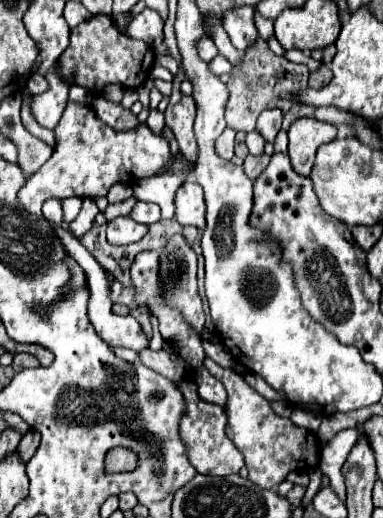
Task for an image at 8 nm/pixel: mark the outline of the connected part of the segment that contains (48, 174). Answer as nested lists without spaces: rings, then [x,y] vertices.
[[[68,103],[66,111],[58,123],[58,127],[54,129],[56,135],[56,149],[52,153],[52,157],[40,167],[38,173],[34,173],[32,177],[28,177],[26,185],[20,189],[20,203],[24,203],[26,211],[32,215],[42,215],[42,203],[48,197],[58,197],[58,199],[66,199],[66,197],[106,197],[108,189],[114,183],[130,183],[130,175],[134,179],[144,179],[144,177],[152,177],[156,175],[170,159],[170,149],[166,139],[152,135],[150,129],[142,123],[132,131],[114,131],[112,127],[108,127],[106,123],[102,123],[94,109],[86,103]]]

